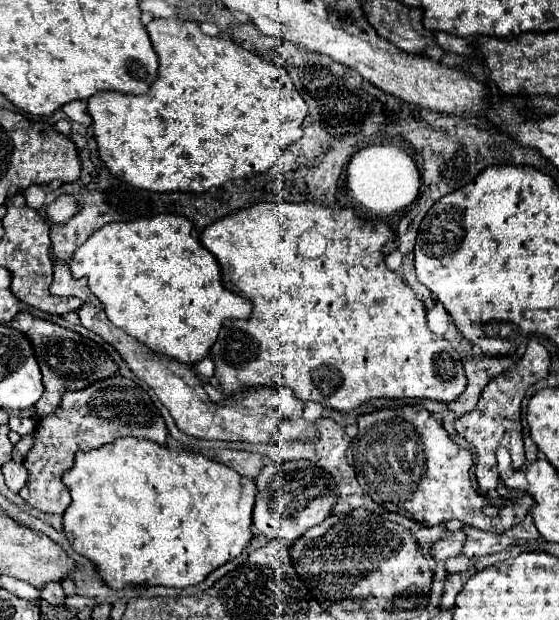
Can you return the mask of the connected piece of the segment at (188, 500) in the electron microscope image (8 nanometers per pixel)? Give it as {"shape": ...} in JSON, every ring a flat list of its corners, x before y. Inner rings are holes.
{"shape":[[125,437,105,447,77,453,73,469,63,473,63,485,71,495,71,505,63,513,63,531,73,551,87,557,95,565,99,579,111,589,129,585,197,585,211,571,235,559,253,537,251,511,257,493,253,481,233,475,229,467,221,467,221,463,213,463,201,453,171,453,157,443]]}

